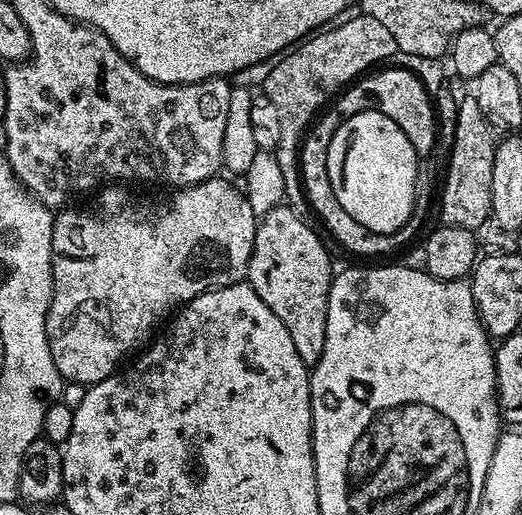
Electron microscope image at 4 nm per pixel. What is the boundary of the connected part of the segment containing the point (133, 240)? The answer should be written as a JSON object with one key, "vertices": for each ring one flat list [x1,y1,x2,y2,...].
{"vertices":[[223,178,205,180,199,184,192,185,191,188,177,189,177,191,171,195,174,197,172,197,163,208,155,210,154,216,146,216,144,209,137,208,137,206,130,201,128,193,117,192,117,190,114,189,117,187,114,186,105,189,107,192,103,194,102,201,99,202,98,209,96,209,95,212,77,212,74,206,70,206,55,215,54,229,52,230,54,293,52,294,50,309,46,315,46,337,48,338,48,346,52,350,52,362,56,362,56,370,60,370,63,381,70,383,71,380,74,384,89,386,100,382,104,378,113,376,115,372,119,371,120,365,123,363,121,360,124,359,125,356,131,355,130,357,133,357,135,353,155,335,154,327,156,327,158,323,161,325,171,314,177,313,182,305,200,294,210,292,214,288,240,284,247,279,246,271,252,258,252,246,254,245,260,218,253,212,243,189,239,187,237,183,236,185,229,184,228,181,222,179]]}

